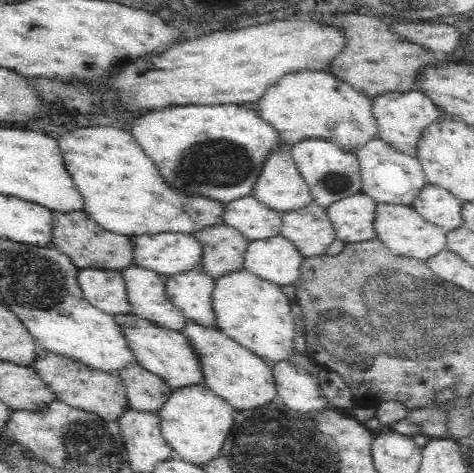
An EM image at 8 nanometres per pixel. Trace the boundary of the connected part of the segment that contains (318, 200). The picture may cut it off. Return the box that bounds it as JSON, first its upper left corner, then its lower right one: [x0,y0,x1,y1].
[289,138,361,209]

